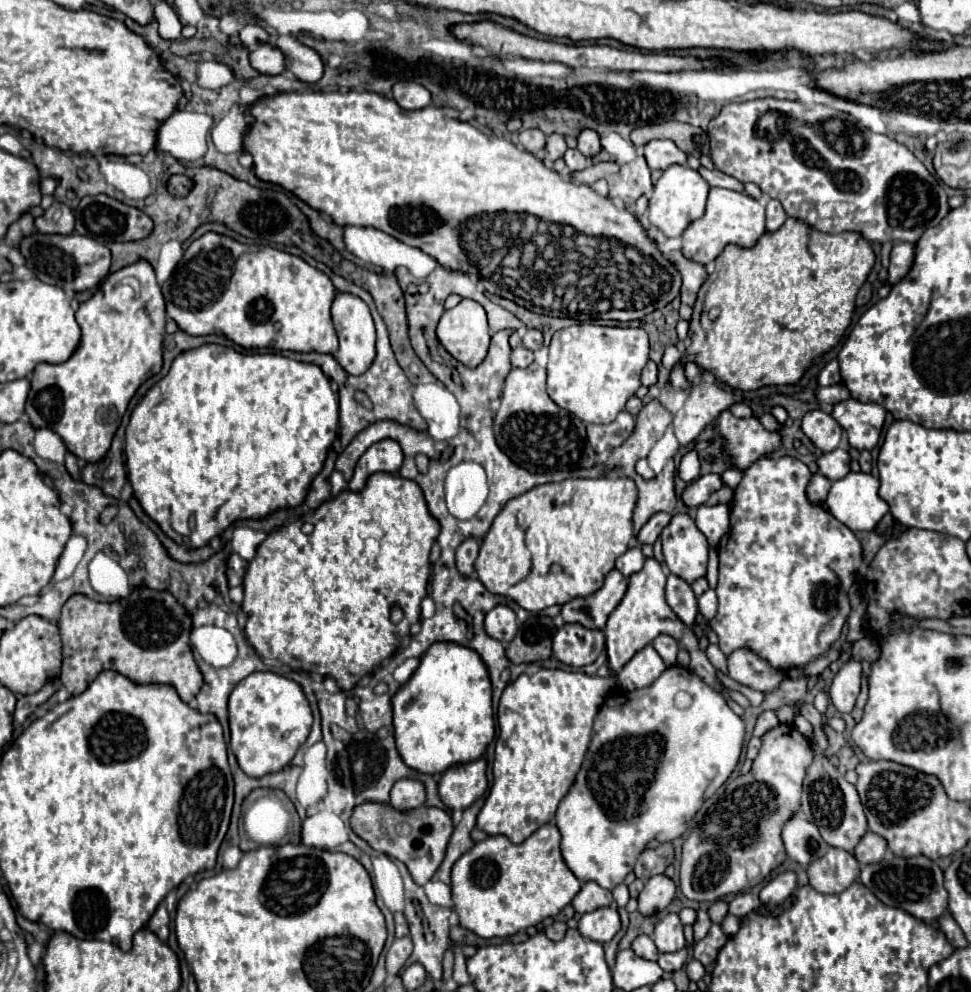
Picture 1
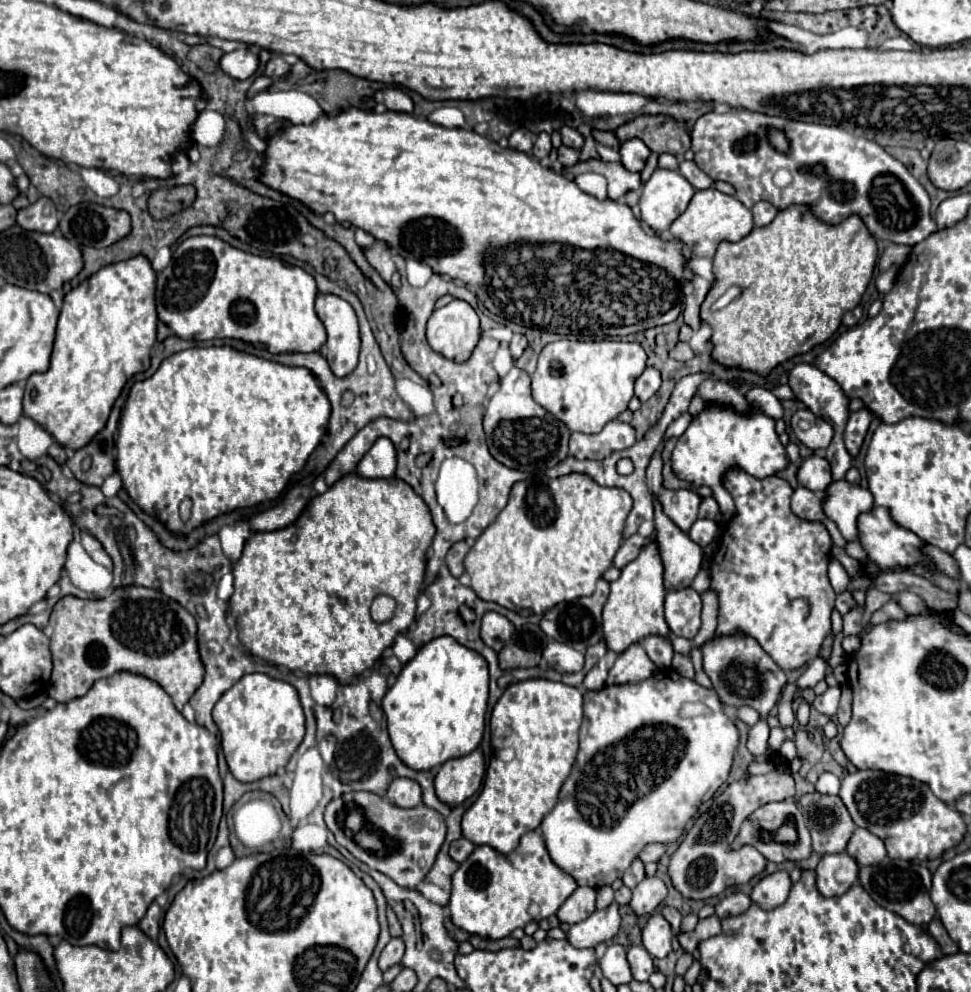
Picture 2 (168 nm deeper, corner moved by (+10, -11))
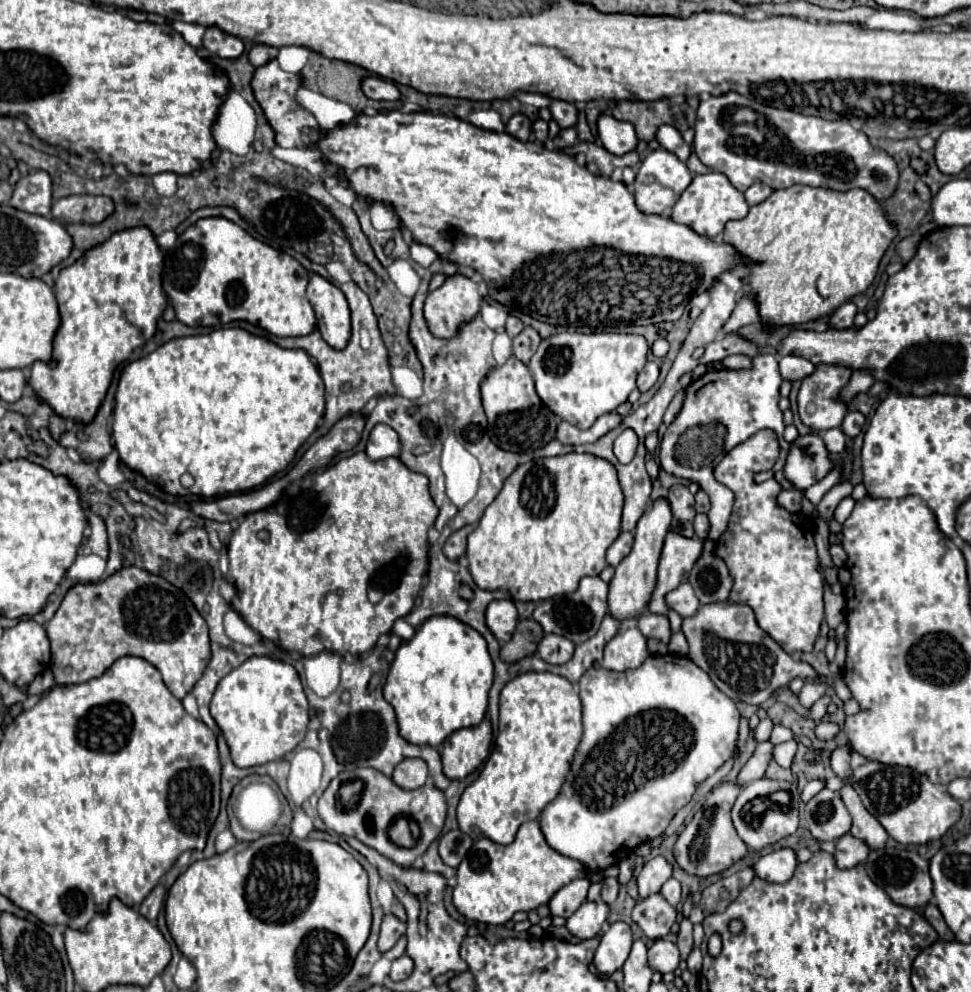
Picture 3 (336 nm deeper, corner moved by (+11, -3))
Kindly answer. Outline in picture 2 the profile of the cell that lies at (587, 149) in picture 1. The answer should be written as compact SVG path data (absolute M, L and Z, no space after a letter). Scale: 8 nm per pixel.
M562 127L560 133L562 133L562 143L564 143L566 147L572 147L572 149L576 149L576 151L582 149L584 137L582 137L576 129L572 129L572 127Z

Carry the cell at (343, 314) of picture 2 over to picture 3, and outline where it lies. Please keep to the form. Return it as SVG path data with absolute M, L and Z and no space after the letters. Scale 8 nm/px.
M319 273L309 275L307 285L307 299L317 315L317 329L321 331L323 339L341 349L349 341L349 305L341 289L321 277Z

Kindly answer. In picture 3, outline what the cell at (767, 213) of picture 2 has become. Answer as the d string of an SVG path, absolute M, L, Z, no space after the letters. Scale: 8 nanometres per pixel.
M755 181L747 191L745 191L745 199L747 199L747 203L749 205L757 205L757 203L761 203L761 201L765 201L769 195L771 195L771 187L769 185L765 185L765 183L761 183L761 181Z

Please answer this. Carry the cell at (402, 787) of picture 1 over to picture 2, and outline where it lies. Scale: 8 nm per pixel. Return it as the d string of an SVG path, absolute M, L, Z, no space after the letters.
M400 777L400 779L394 779L394 783L390 783L386 797L392 805L410 809L410 807L418 807L422 803L422 789L412 779Z

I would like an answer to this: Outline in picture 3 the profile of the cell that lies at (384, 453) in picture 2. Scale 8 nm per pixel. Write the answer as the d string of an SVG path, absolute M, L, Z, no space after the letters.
M379 423L373 427L365 451L367 451L369 459L379 461L379 459L387 459L387 457L397 457L399 447L401 447L399 435L389 425Z

